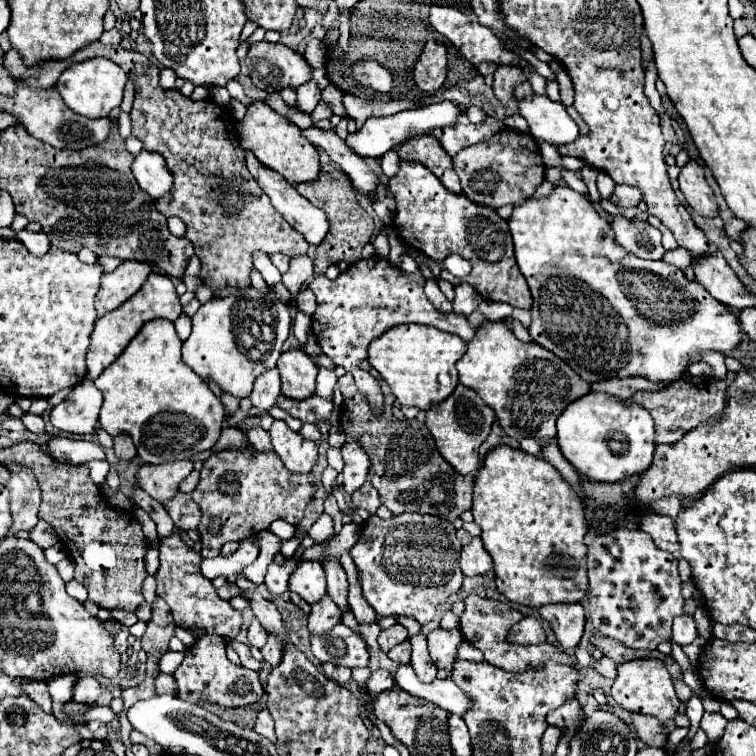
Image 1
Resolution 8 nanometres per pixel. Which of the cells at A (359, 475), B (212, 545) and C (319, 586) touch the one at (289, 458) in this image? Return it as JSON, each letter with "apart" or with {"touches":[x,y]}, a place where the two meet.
{"A":"apart","B":{"touches":[285,465]},"C":"apart"}

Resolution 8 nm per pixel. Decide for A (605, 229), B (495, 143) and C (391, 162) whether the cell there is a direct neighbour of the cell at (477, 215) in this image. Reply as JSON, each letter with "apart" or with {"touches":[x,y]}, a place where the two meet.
{"A":{"touches":[518,265]},"B":{"touches":[477,203]},"C":{"touches":[397,172]}}

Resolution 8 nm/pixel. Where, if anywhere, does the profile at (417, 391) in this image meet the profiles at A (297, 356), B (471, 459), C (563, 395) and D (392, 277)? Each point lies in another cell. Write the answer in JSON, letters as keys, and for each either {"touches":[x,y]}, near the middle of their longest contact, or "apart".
{"A":"apart","B":{"touches":[445,398]},"C":{"touches":[458,361]},"D":{"touches":[415,323]}}

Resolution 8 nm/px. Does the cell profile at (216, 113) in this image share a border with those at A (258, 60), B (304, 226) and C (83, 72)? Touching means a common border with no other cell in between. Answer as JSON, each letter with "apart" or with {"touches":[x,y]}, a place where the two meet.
{"A":"apart","B":{"touches":[271,201]},"C":{"touches":[91,58]}}

